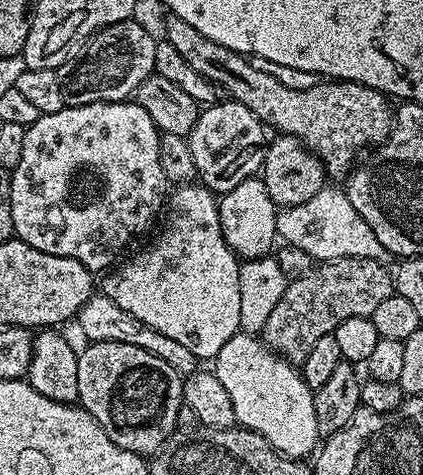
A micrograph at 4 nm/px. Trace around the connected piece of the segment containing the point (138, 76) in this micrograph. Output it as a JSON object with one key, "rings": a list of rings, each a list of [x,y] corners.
{"rings":[[[134,18],[100,27],[55,71],[61,85],[61,97],[68,107],[94,103],[121,103],[134,96],[137,85],[155,70],[155,44],[153,37]]]}

